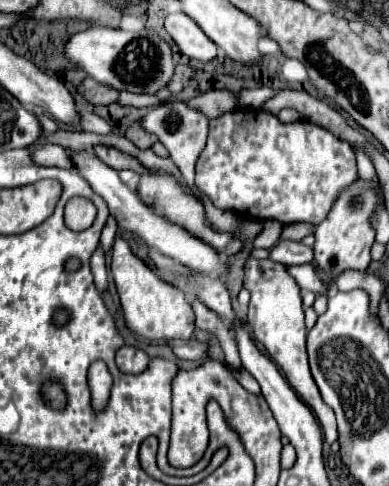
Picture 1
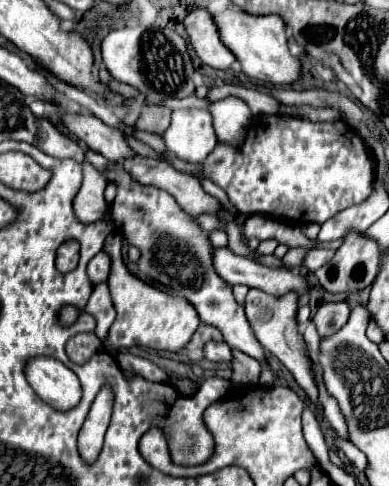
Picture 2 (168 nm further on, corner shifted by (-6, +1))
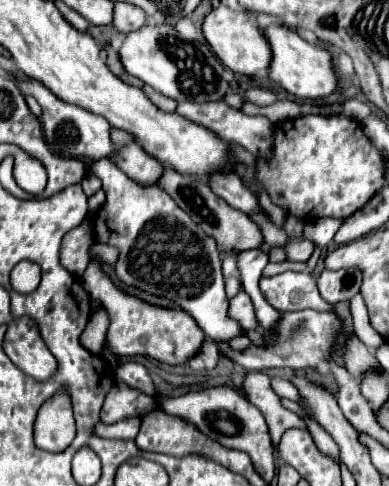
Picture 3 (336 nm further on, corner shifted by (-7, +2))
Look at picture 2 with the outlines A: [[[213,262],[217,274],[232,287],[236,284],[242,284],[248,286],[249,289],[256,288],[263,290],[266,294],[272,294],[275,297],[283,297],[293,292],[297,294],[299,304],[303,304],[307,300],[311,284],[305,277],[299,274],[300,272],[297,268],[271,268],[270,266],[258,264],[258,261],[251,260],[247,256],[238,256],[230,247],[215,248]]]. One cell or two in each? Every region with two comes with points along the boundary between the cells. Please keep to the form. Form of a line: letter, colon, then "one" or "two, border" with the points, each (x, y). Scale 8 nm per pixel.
A: one

